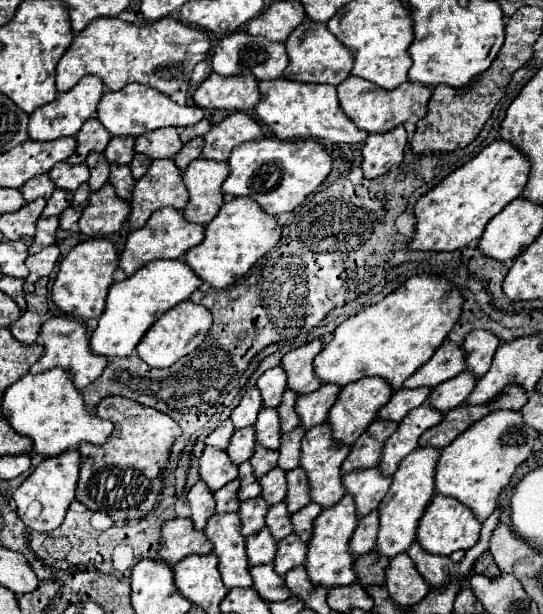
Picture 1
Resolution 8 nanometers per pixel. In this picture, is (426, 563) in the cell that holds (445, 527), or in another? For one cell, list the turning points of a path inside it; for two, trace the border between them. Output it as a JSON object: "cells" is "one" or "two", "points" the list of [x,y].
{"cells":"two","points":[[416,541],[421,545],[421,548],[423,548],[423,550],[426,550],[431,554],[450,556]]}

